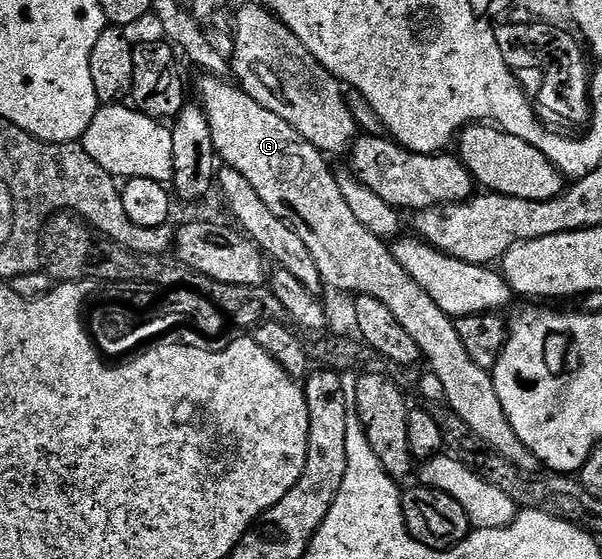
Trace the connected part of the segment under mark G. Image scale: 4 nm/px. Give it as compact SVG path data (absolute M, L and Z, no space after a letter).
M201 75L197 81L197 93L201 96L199 104L207 115L207 123L211 123L211 143L218 158L228 168L239 171L239 175L243 175L243 179L247 179L247 183L255 187L259 199L263 199L263 203L271 207L271 212L279 215L279 219L283 219L283 223L291 226L295 235L299 235L299 239L307 243L307 251L311 251L315 267L319 267L319 275L328 288L330 285L341 293L379 299L379 303L383 303L387 311L391 311L391 315L399 319L403 331L407 331L407 335L415 339L422 358L426 362L429 360L428 372L439 375L439 380L443 382L444 404L452 409L455 415L459 415L463 423L467 423L472 436L484 443L490 451L503 455L503 459L515 463L515 467L519 467L524 473L538 472L538 457L522 443L519 435L515 435L503 411L503 403L499 403L492 372L479 367L479 363L471 359L465 341L459 339L456 320L443 312L439 303L435 303L435 299L431 299L431 295L423 291L423 287L419 287L415 279L411 279L409 272L395 259L392 248L382 238L371 235L371 231L367 231L367 227L363 227L363 223L355 219L351 207L347 207L347 199L343 199L343 191L339 191L337 173L329 170L329 165L325 162L328 161L326 154L319 152L311 143L307 143L307 139L303 139L303 135L299 135L299 131L295 131L291 123L279 119L275 111L267 111L267 107L255 103L251 95L244 93L236 84L228 85L229 83L224 77L212 75Z

